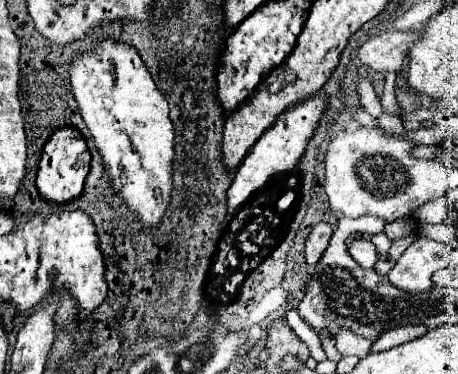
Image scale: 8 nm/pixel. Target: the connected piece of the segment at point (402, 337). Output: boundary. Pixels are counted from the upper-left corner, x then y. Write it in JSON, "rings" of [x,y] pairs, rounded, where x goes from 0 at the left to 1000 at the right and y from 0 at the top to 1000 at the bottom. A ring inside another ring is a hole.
{"rings":[[[924,866],[915,872],[867,872],[858,882],[845,882],[836,888],[819,920],[810,925],[810,941],[832,941],[832,936],[849,936],[858,925],[871,925],[871,920],[884,920],[893,909],[906,909],[915,898],[924,898],[932,888],[932,877]]]}

